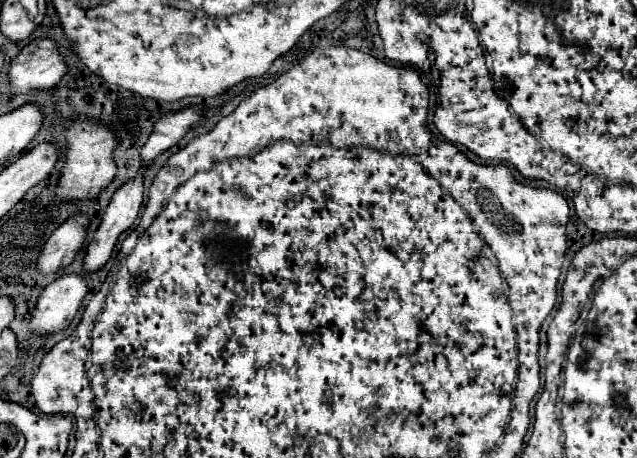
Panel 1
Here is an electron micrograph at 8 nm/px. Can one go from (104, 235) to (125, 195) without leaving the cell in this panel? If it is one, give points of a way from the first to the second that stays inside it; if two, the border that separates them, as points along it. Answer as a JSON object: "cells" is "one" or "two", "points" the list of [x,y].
{"cells":"one","points":[[103,234]]}

